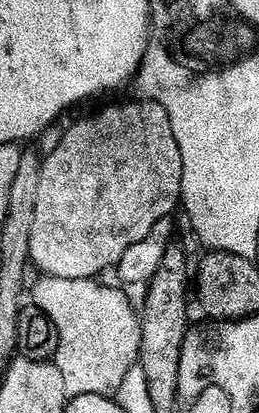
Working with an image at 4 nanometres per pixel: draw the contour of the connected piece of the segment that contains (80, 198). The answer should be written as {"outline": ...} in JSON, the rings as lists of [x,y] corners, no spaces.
{"outline":[[[133,100],[134,102],[126,102],[123,106],[110,106],[107,110],[102,110],[99,114],[94,114],[91,118],[86,118],[83,122],[78,122],[66,135],[62,138],[62,143],[55,148],[54,151],[49,155],[45,155],[43,164],[42,164],[42,179],[40,180],[40,197],[36,200],[36,217],[32,223],[32,244],[30,245],[30,262],[34,266],[38,265],[42,269],[41,273],[43,275],[49,276],[51,278],[63,278],[64,280],[80,280],[81,278],[93,278],[97,279],[98,274],[102,274],[105,270],[113,271],[115,266],[118,265],[118,261],[121,260],[121,257],[128,252],[128,248],[132,248],[132,244],[138,244],[144,240],[152,228],[155,227],[160,220],[165,217],[171,217],[175,212],[174,209],[179,209],[180,203],[182,201],[183,189],[182,189],[182,161],[180,160],[180,148],[176,144],[176,136],[172,136],[172,120],[168,120],[168,112],[164,112],[164,108],[160,108],[160,104],[155,102],[144,102],[141,100]]]}

